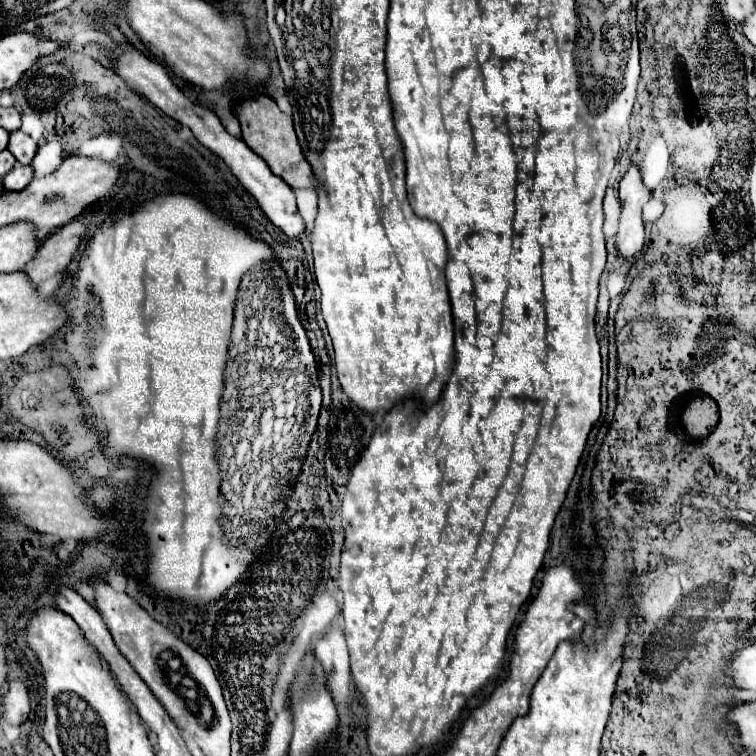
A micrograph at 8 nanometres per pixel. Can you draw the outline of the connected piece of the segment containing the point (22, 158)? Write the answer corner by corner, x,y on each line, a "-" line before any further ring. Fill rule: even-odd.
17,130
17,132
11,132
7,150
17,158
17,162
31,164
33,156
37,152
37,144
35,144
35,140
31,140
31,136
27,136
25,132

